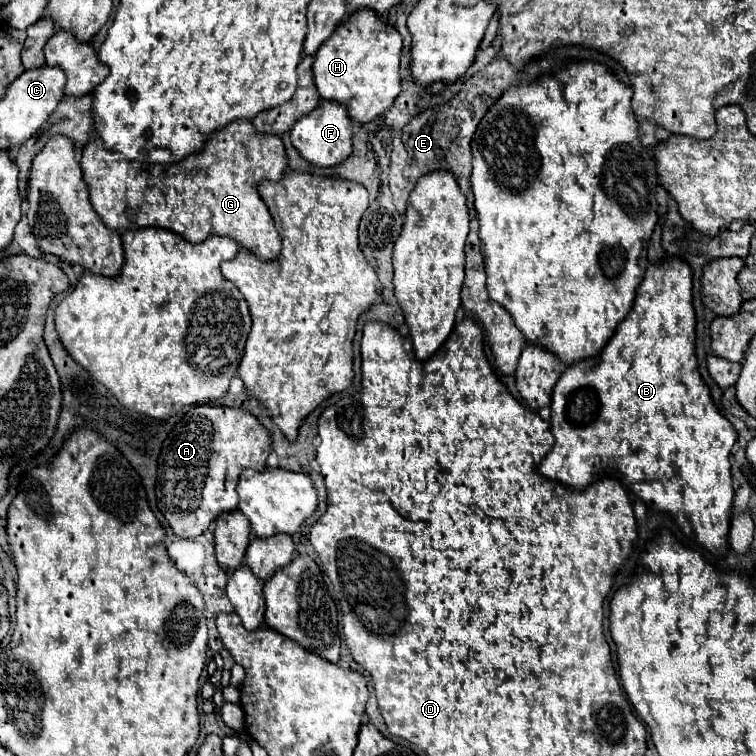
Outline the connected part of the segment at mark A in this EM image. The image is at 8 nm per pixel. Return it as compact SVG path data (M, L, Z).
M214 403L190 407L166 437L158 457L158 507L174 535L198 537L220 513L238 509L238 475L244 467L264 471L270 445L268 429L240 407Z

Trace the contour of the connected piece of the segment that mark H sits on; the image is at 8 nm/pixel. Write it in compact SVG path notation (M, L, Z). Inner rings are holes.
M360 9L334 29L334 35L314 55L314 83L322 99L344 103L348 115L368 123L386 111L400 93L402 37L376 11Z

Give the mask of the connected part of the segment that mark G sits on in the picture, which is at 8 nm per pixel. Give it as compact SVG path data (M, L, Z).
M236 119L228 123L226 127L214 131L204 149L198 153L188 155L180 163L172 165L160 165L160 163L140 163L140 161L128 161L122 159L118 153L108 151L98 133L90 135L90 141L86 143L80 159L84 179L90 187L90 203L102 217L102 221L112 227L114 231L124 229L142 229L142 227L162 227L168 231L174 231L182 235L188 241L200 243L208 235L218 233L232 237L236 243L240 243L244 249L252 249L260 259L274 259L276 253L280 253L280 235L274 227L272 215L266 207L266 203L260 199L256 191L258 181L278 181L286 169L286 153L280 135L274 133L260 133L248 119Z

